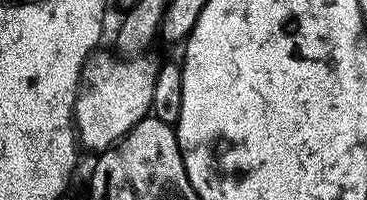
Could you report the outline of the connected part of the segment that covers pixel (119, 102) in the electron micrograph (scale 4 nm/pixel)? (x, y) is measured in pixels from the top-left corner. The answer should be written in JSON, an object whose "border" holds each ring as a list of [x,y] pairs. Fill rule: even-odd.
{"border":[[[93,51],[87,56],[81,76],[80,91],[76,96],[75,113],[73,116],[78,140],[95,153],[101,153],[112,147],[124,137],[140,119],[146,118],[150,112],[153,85],[156,84],[157,63],[147,57],[137,55],[134,57],[119,57],[117,59],[107,51]]]}

